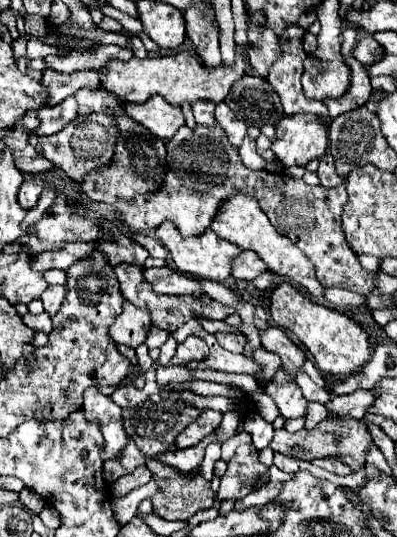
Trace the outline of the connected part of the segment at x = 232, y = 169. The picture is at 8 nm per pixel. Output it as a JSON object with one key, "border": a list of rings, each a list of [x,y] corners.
{"border":[[[183,125],[167,143],[167,173],[161,187],[151,195],[139,195],[129,201],[119,197],[113,207],[119,213],[121,225],[127,227],[123,233],[155,229],[163,221],[171,221],[183,237],[197,237],[211,227],[223,201],[237,193],[257,199],[271,225],[289,237],[315,265],[317,279],[323,287],[341,287],[359,295],[367,295],[377,287],[377,277],[359,265],[357,255],[347,249],[341,233],[341,213],[347,203],[345,185],[333,189],[323,189],[321,185],[309,187],[303,179],[285,173],[247,169],[241,163],[237,147],[227,141],[219,125],[195,125],[193,129]]]}

